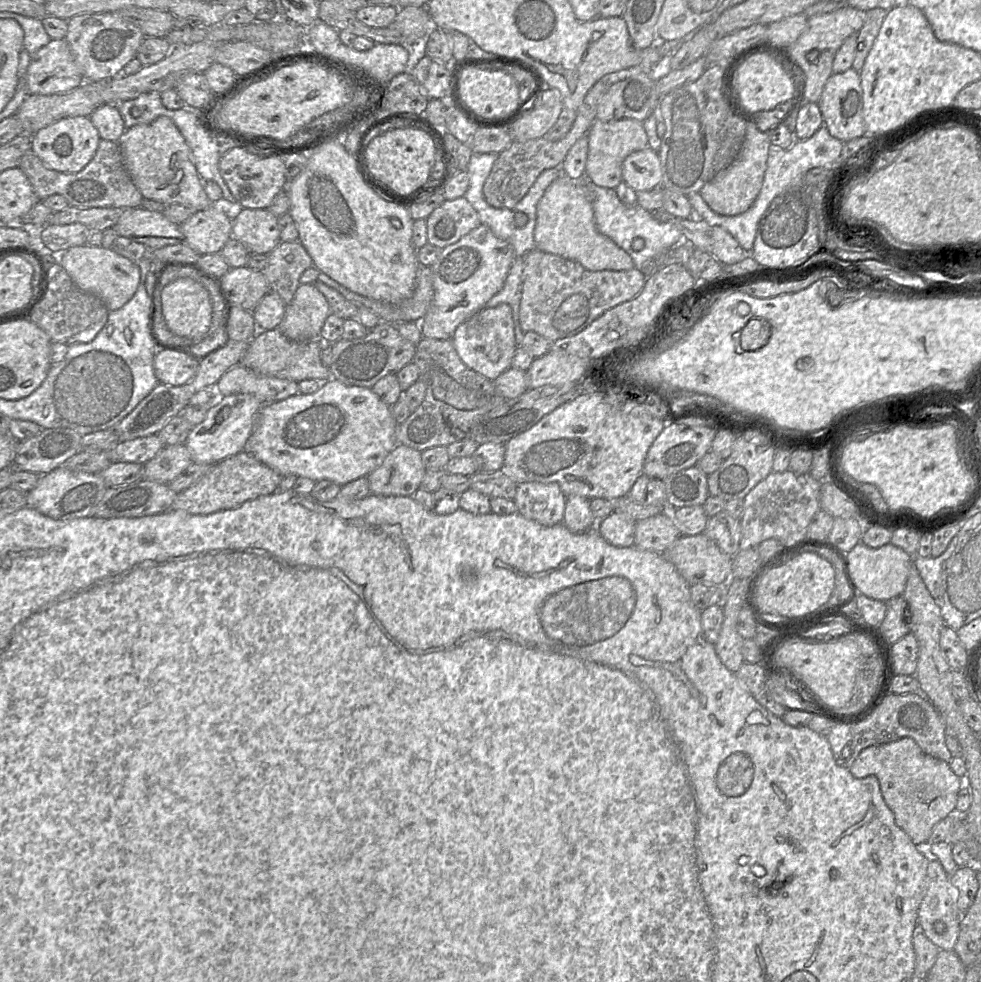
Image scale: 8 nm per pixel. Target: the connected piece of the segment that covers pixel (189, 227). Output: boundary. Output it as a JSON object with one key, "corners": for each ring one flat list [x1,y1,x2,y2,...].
{"corners":[[213,204,179,225,185,243,199,255,219,253,232,237,232,220]]}

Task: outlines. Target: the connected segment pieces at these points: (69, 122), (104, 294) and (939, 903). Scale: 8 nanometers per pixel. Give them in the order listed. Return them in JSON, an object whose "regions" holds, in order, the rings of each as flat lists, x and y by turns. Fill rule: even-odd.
{"regions":[[[89,117,63,118,42,128,32,136,32,151,48,168,61,173,77,173,94,157,99,141,98,130]],[[84,244,71,247,58,256,59,263,74,284,82,291,97,296,109,311,122,308,138,288,140,282,138,264,117,254,110,248]],[[930,859,927,876,928,889,919,905,918,927,940,950,953,950,963,914,957,906,958,891,937,859],[936,922,944,923,943,933,935,931]]]}

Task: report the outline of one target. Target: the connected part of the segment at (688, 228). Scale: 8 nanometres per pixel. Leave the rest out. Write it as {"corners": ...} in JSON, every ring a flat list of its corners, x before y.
{"corners":[[663,207,650,212,660,222,677,225,682,233,683,242,710,253,722,265,737,263,749,253,721,226,710,225,696,216,689,218,676,217]]}

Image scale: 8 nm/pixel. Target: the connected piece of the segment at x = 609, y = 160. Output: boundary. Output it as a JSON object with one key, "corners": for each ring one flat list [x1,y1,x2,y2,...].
{"corners":[[596,119,589,131,588,156,585,175,595,184,604,188,615,189,622,182,622,164,627,156,648,147,648,137,641,121,620,119,600,121]]}

